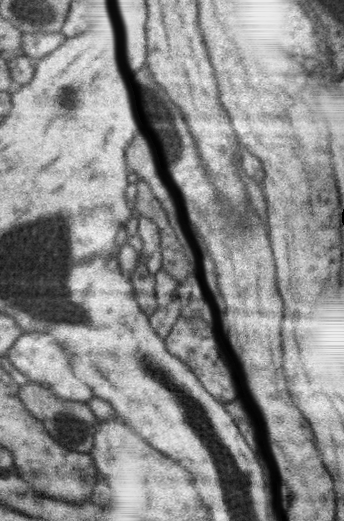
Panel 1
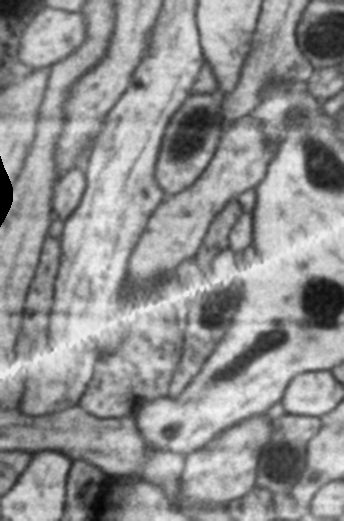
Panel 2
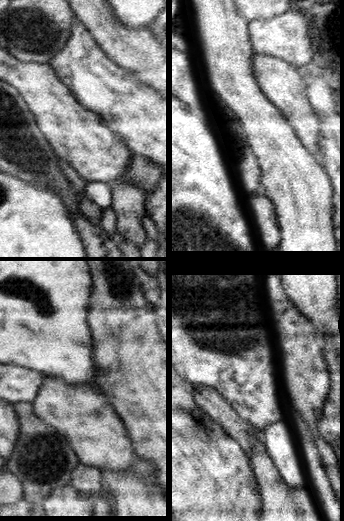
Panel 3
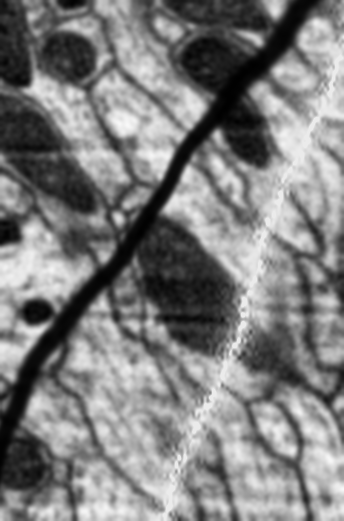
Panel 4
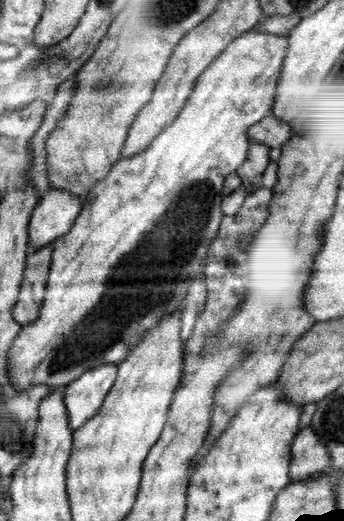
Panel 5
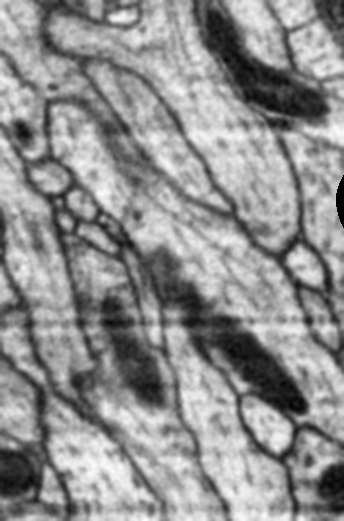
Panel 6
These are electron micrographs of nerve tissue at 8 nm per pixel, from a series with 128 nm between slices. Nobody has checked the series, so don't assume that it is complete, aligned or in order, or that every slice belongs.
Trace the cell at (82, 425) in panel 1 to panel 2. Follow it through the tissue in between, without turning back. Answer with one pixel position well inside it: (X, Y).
(280, 463)

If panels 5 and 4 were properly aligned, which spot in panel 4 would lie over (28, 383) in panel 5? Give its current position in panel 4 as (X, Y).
(342, 408)

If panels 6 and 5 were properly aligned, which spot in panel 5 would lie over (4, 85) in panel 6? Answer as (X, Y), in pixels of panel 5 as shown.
(330, 31)

